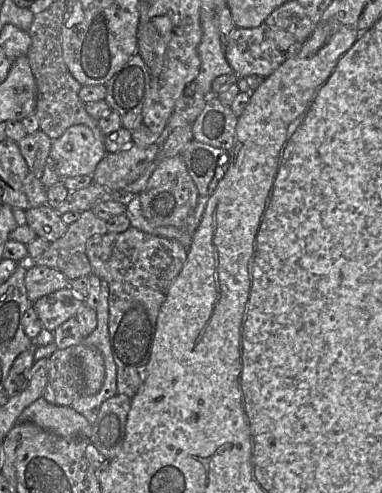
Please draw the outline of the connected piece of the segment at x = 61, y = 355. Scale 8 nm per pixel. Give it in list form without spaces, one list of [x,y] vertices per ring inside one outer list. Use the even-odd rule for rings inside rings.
[[[58,349],[49,358],[48,382],[43,394],[47,402],[71,406],[84,395],[84,374],[79,358],[72,349]]]

